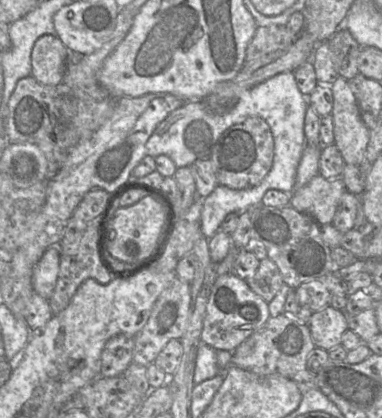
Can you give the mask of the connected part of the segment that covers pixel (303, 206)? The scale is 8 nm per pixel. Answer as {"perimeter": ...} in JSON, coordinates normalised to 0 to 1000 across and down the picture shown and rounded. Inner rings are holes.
{"perimeter":[[[830,416],[762,464],[759,490],[780,507],[814,517],[835,538],[864,536],[903,457],[893,423],[853,428]]]}

